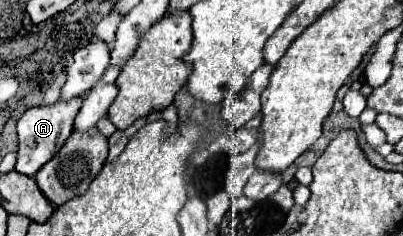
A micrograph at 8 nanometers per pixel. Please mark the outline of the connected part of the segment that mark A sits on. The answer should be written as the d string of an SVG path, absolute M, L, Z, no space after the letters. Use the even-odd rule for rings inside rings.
M84 95L82 97L74 97L70 101L56 101L54 105L38 105L28 109L20 121L18 121L18 163L16 163L16 171L24 173L24 175L36 175L38 169L48 163L54 153L64 145L64 141L68 139L68 135L74 131L74 117L78 115L80 107L82 107Z

